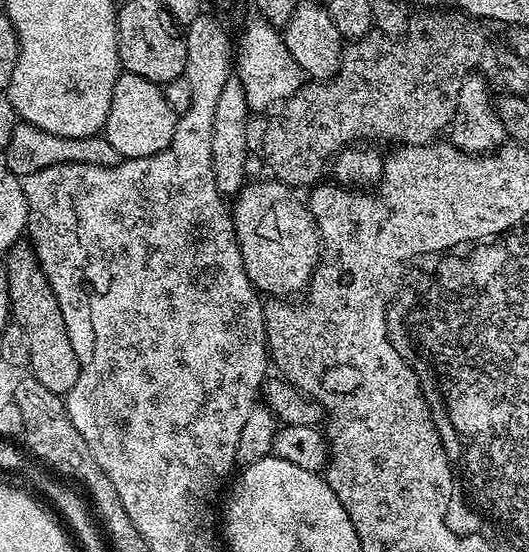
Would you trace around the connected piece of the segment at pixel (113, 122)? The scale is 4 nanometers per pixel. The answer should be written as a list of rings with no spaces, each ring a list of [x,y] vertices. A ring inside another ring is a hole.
[[[126,72],[120,73],[117,84],[113,88],[113,100],[111,101],[105,127],[105,136],[109,140],[109,144],[113,144],[113,148],[117,148],[120,159],[144,158],[164,150],[173,140],[176,121],[177,115],[169,103],[167,103],[160,83],[150,82],[141,76],[133,76]]]

